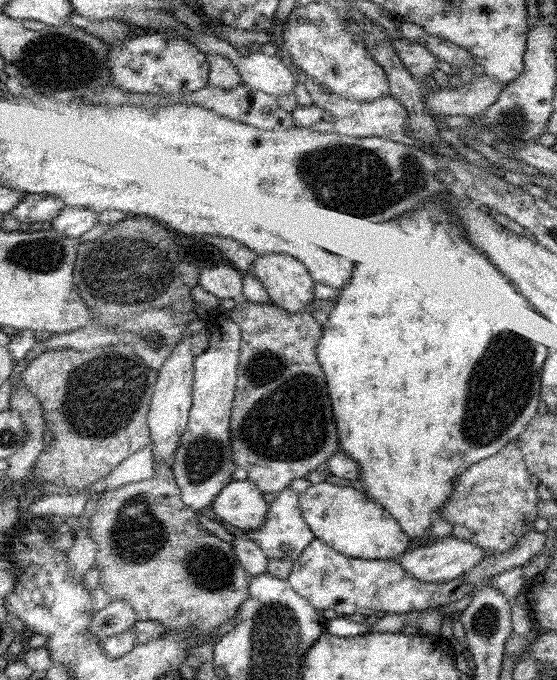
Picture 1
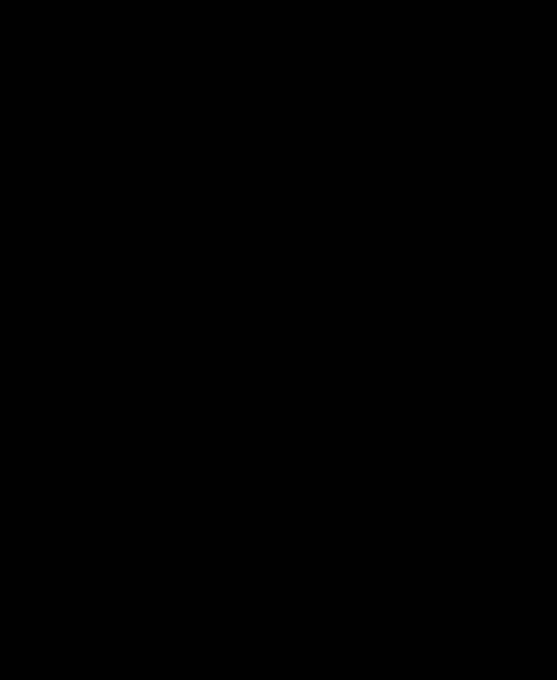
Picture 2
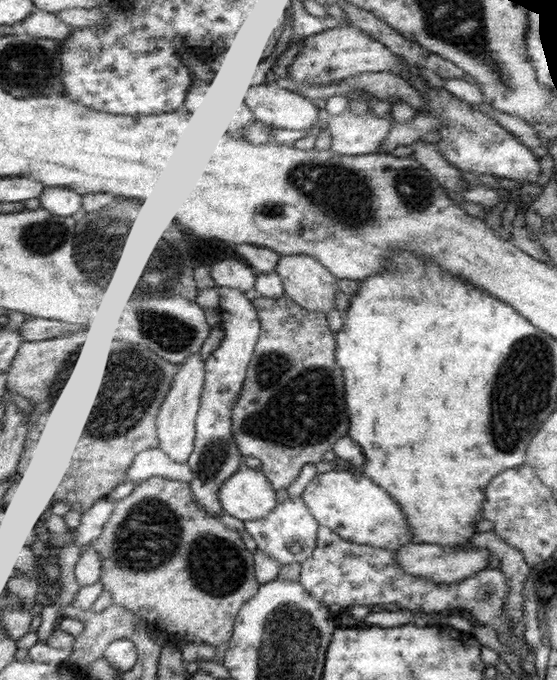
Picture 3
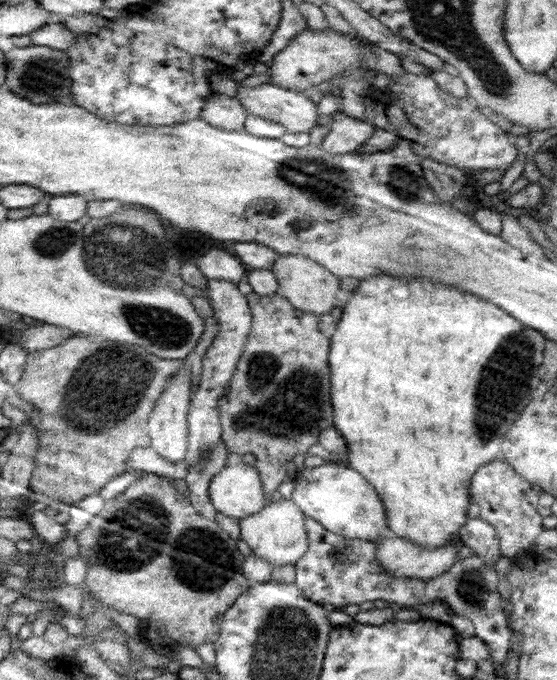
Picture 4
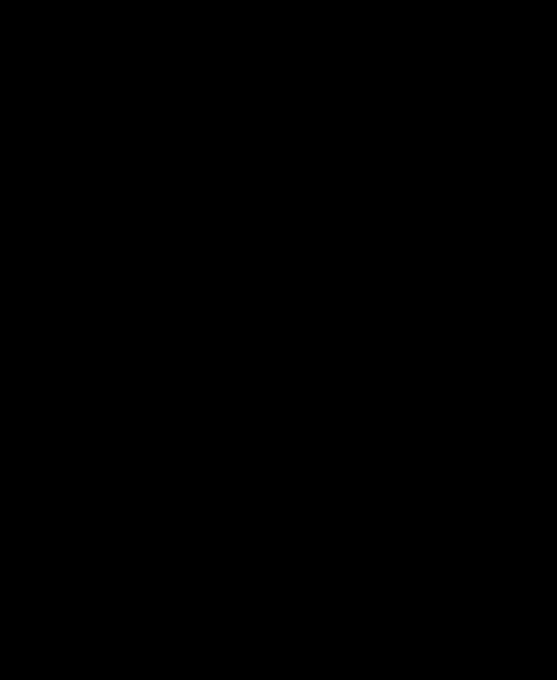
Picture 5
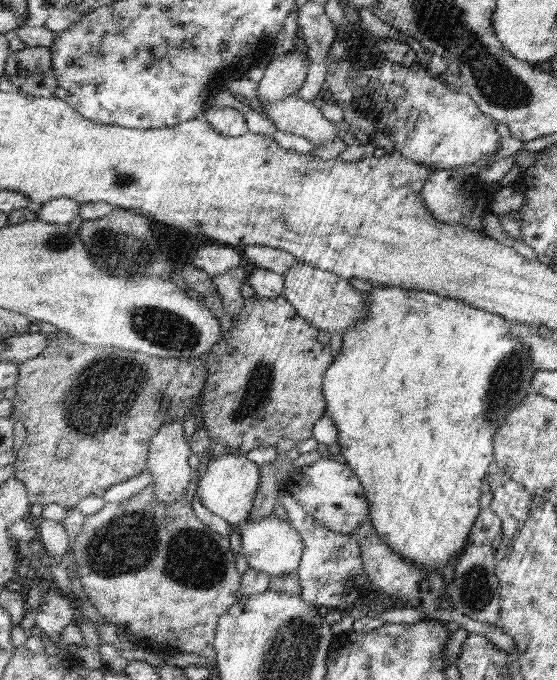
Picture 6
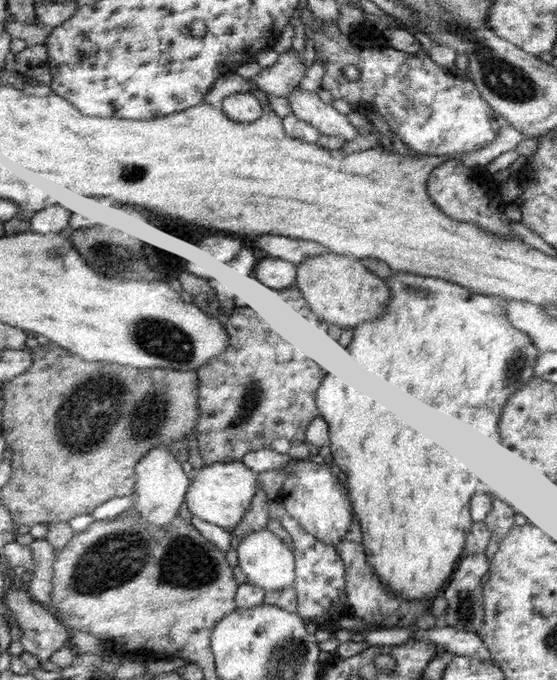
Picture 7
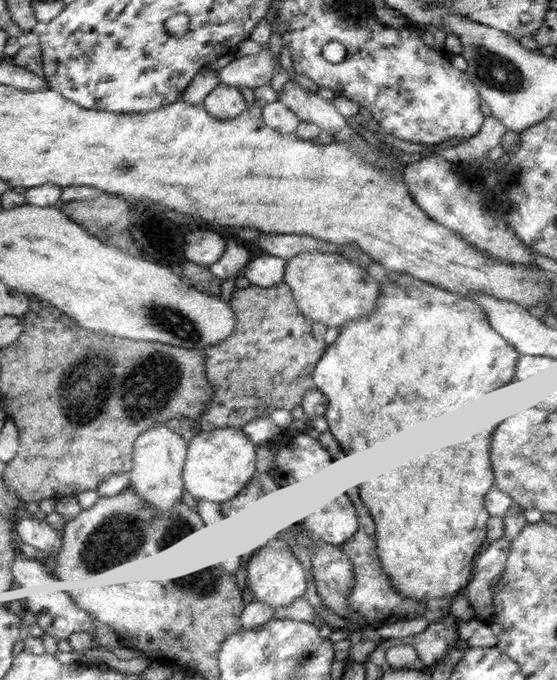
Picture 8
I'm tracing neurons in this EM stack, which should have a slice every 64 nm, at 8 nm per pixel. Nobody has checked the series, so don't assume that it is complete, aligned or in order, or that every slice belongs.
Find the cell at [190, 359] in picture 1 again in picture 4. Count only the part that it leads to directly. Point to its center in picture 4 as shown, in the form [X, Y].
[170, 428]

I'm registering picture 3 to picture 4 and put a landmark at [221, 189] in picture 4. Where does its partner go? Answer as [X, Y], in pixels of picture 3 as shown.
[234, 195]

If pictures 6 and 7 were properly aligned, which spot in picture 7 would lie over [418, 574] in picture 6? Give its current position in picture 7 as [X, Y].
[405, 594]

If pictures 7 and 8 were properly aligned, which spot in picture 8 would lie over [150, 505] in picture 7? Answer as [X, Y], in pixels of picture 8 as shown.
[151, 478]

